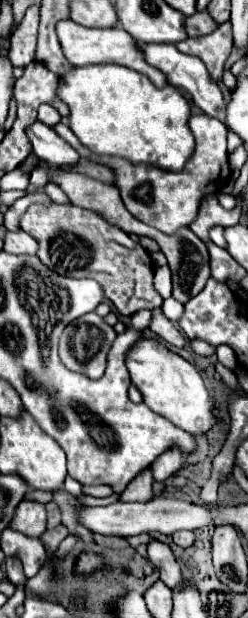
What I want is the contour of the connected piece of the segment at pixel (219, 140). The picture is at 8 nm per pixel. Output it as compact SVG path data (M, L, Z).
M206 114L190 116L188 126L196 138L196 146L194 146L194 154L190 156L188 164L180 172L162 170L162 168L156 168L150 164L126 162L126 158L120 158L120 156L98 156L98 154L90 152L86 146L82 146L82 142L76 138L76 134L68 126L58 124L54 130L64 140L68 140L68 144L72 144L74 150L82 158L88 158L96 164L102 164L102 166L108 166L110 170L114 170L114 176L116 176L114 184L120 190L124 206L128 208L130 214L134 214L134 218L142 220L148 226L158 228L164 234L174 234L176 230L190 226L190 222L198 214L200 200L206 194L220 192L220 188L230 180L228 156L226 156L226 134L228 134L226 126L220 120L210 118Z

